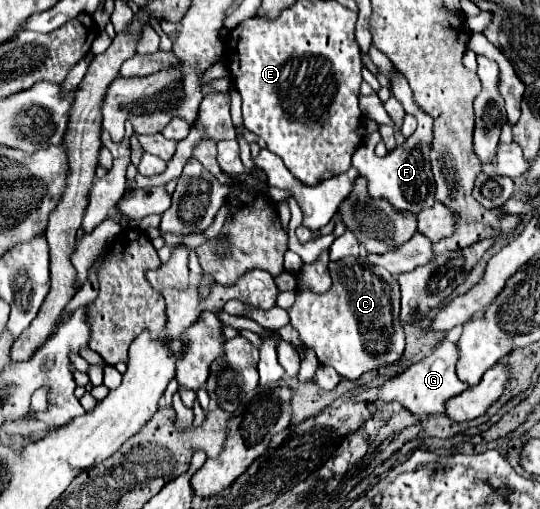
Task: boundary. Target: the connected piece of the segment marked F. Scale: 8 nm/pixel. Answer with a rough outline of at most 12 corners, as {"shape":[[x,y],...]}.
{"shape":[[402,75],[392,93],[418,119],[386,157],[366,137],[352,167],[370,195],[398,211],[434,205],[430,165],[434,121],[414,103]]}

